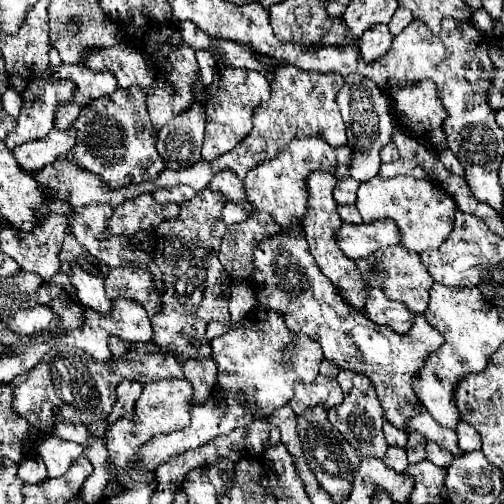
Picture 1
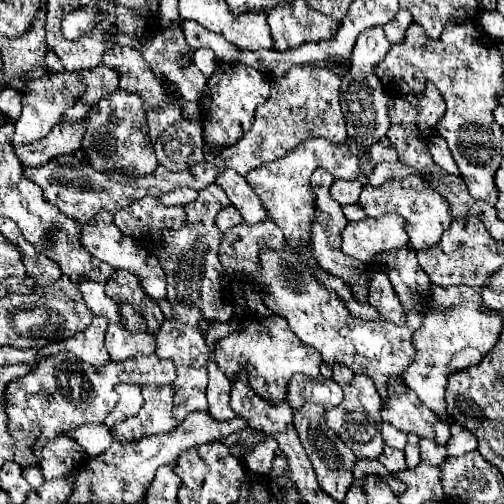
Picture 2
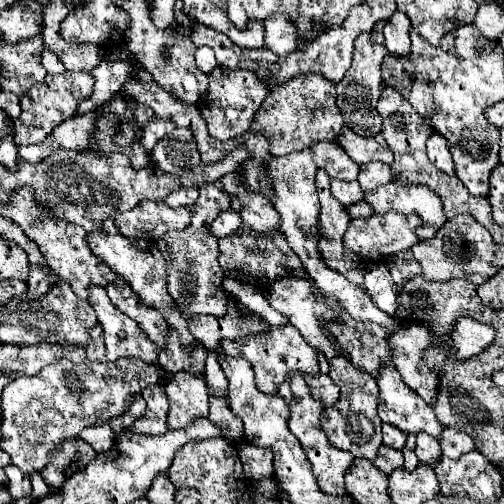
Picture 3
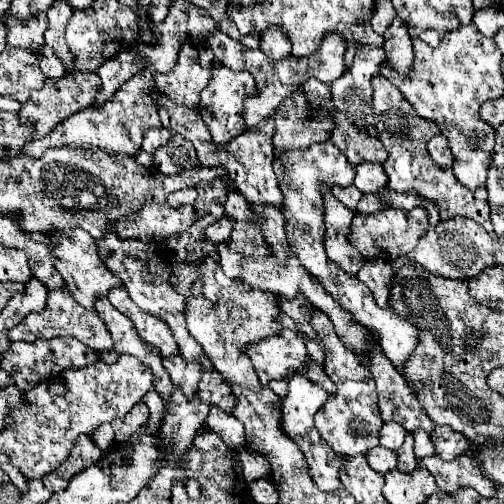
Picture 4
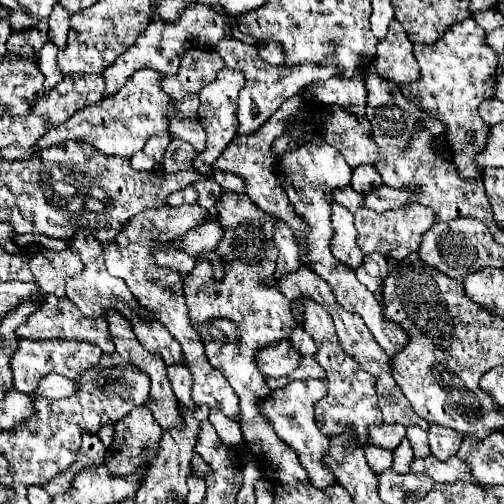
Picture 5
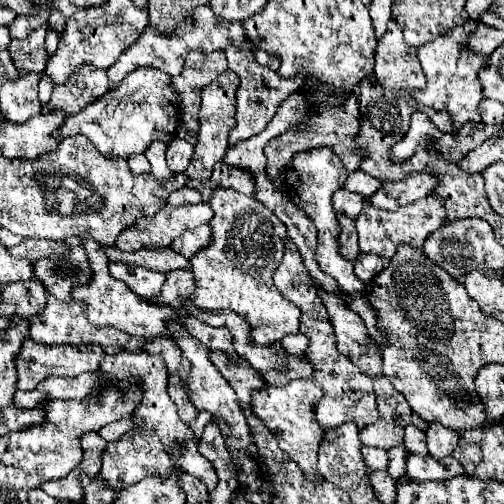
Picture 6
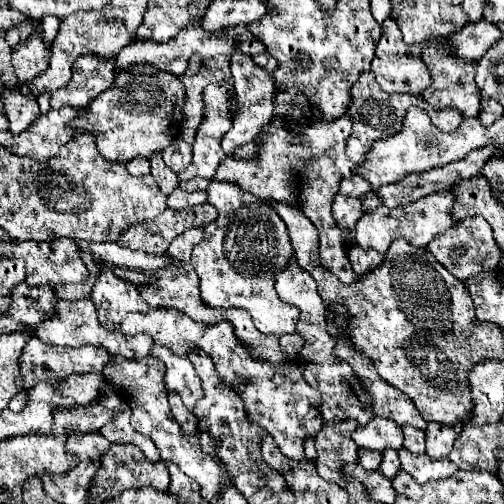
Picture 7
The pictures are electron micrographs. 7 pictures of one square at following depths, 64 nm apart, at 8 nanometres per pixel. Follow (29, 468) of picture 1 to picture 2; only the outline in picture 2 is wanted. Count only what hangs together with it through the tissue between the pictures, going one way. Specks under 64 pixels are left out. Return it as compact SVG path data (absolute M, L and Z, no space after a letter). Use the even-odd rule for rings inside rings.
M38 466L26 468L26 470L22 470L22 474L24 474L24 478L28 480L28 484L30 484L34 490L40 488L40 484L44 484L44 478L42 478L42 472L40 472Z

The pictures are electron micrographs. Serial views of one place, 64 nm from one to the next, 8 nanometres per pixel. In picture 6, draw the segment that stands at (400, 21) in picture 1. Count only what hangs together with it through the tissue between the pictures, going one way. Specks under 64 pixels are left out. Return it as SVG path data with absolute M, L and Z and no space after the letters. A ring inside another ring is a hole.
M390 20L386 34L378 40L374 74L382 88L388 90L420 90L426 84L426 76L418 66L416 48L408 46L402 38L400 26Z

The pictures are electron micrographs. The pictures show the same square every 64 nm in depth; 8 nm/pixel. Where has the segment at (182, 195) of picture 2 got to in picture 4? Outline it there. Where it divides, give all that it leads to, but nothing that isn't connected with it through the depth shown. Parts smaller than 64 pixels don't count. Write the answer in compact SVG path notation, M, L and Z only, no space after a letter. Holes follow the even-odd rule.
M188 188L188 190L180 190L168 196L168 204L170 206L182 206L182 204L194 204L196 200L196 190Z

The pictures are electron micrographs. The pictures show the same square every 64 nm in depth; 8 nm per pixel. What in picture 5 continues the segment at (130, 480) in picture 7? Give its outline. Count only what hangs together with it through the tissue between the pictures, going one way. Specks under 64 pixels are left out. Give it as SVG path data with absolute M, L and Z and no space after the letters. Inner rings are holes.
M144 406L134 408L128 416L124 416L124 420L116 422L114 442L108 446L106 456L104 456L104 464L106 464L108 472L112 472L112 476L146 472L148 464L152 464L150 462L152 456L156 456L156 452L160 452L160 432L162 432L162 428L156 424L156 420L152 418L152 412L148 412L148 408L144 408Z

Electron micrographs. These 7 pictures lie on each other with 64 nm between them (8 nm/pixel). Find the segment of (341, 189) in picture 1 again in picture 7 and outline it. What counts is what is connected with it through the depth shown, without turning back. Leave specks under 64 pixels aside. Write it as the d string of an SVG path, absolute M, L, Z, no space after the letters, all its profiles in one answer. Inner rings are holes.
M336 194L334 202L332 202L332 214L334 214L334 220L338 224L338 228L342 230L344 238L354 242L356 238L356 222L360 220L362 216L362 208L360 208L360 198L352 198L352 196L342 196L342 194Z

